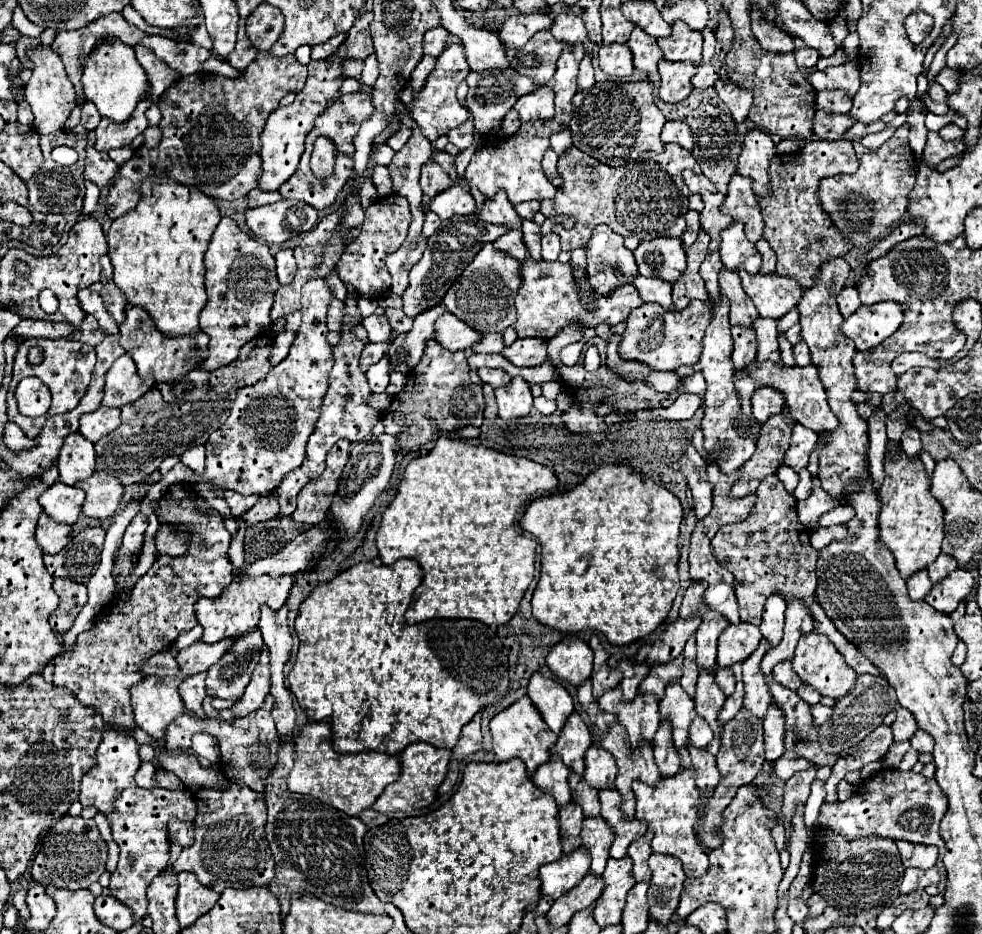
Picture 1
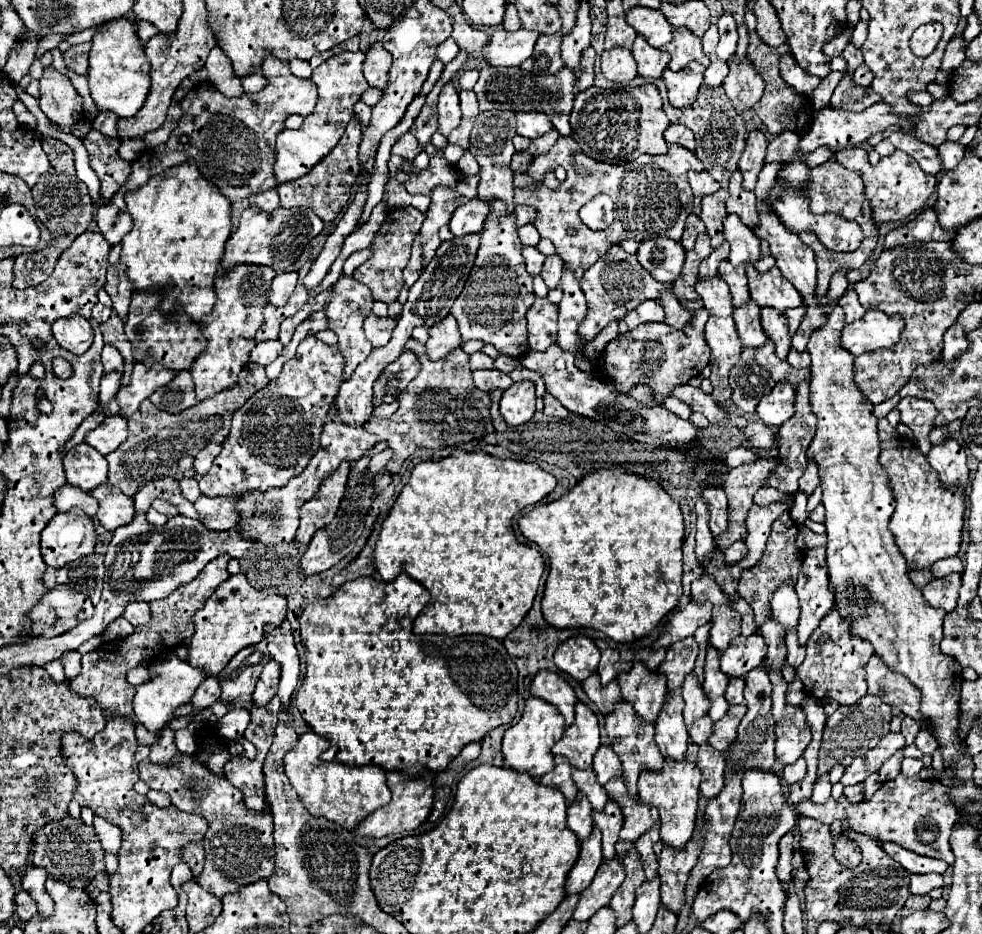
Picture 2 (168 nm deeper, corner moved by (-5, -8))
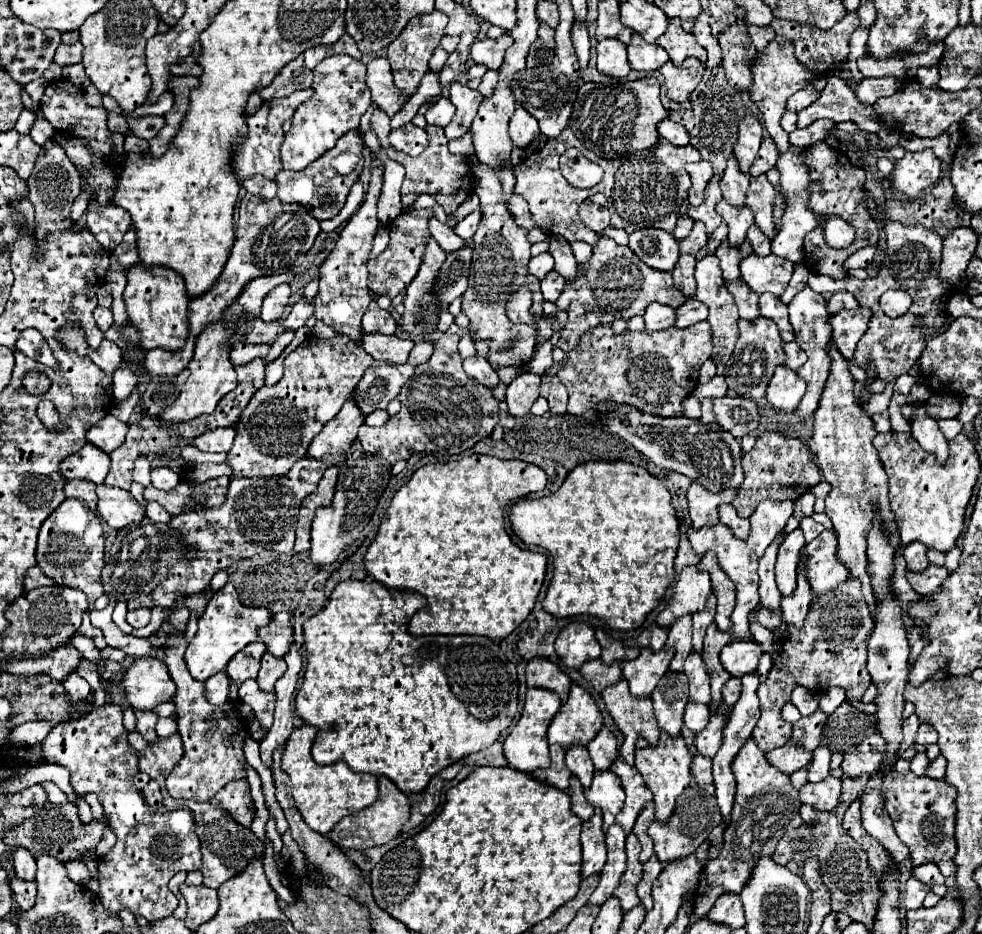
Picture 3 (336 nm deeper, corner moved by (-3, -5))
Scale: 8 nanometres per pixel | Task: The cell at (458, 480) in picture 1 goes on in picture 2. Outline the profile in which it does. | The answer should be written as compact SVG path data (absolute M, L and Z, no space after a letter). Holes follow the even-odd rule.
M455 450L439 462L421 462L413 468L409 482L403 486L383 522L373 558L377 572L385 582L397 578L405 570L431 592L431 602L413 622L415 634L485 634L503 640L521 624L533 606L545 562L535 548L517 540L513 532L513 516L523 512L525 506L551 494L555 486L555 476L541 470L537 464L501 460L481 450Z

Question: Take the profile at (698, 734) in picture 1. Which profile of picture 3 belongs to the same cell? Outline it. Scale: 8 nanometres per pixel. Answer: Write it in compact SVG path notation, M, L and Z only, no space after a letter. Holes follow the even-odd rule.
M689 701L685 707L685 715L683 715L683 723L693 731L699 733L701 729L705 729L705 725L709 723L709 707L703 703L693 703Z

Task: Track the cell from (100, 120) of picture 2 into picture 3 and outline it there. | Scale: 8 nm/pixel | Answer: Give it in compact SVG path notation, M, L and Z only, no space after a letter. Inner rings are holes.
M109 113L109 129L111 129L111 133L121 133L121 135L125 135L125 133L129 131L129 125L127 125L127 121L125 121L123 117L119 117L117 113Z

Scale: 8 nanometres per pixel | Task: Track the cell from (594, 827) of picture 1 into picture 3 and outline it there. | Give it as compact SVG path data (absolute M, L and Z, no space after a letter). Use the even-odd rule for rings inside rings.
M595 771L593 783L585 789L585 797L591 805L601 807L603 811L603 831L607 831L615 823L615 815L621 811L625 801L625 791L621 789L621 781L613 771Z

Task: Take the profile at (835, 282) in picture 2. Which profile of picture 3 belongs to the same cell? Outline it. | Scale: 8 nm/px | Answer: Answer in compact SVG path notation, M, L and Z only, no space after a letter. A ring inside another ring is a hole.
M869 245L865 249L859 249L857 253L853 253L853 257L849 257L845 261L845 269L851 269L851 267L867 267L873 261L875 251L877 251L877 245Z

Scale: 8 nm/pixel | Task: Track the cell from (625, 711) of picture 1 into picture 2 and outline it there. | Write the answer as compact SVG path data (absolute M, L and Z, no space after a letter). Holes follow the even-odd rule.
M635 662L629 672L621 672L617 676L617 682L623 700L635 708L637 718L655 724L667 694L665 678L647 670L641 662Z

